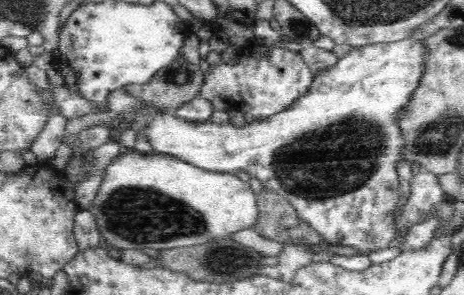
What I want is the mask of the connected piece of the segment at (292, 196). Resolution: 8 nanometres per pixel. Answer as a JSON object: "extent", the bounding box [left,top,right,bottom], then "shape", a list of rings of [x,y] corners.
{"extent":[137,38,427,254],"shape":[[[403,38],[397,42],[389,42],[389,44],[369,44],[352,48],[345,56],[340,58],[331,68],[321,69],[314,75],[310,89],[297,98],[293,105],[288,106],[285,110],[267,117],[266,119],[254,120],[252,123],[246,123],[244,126],[234,126],[230,122],[225,124],[217,124],[213,121],[191,122],[169,113],[155,114],[147,118],[146,129],[137,136],[143,135],[150,141],[155,153],[163,153],[179,158],[188,164],[199,167],[202,170],[219,172],[219,173],[237,173],[245,171],[252,178],[259,180],[264,189],[281,194],[285,201],[289,201],[291,206],[297,211],[299,218],[307,225],[311,226],[322,241],[329,245],[348,245],[355,250],[359,250],[361,254],[369,254],[381,248],[387,248],[397,236],[397,222],[395,218],[395,210],[397,210],[400,195],[400,178],[396,171],[396,165],[402,160],[402,150],[404,140],[402,130],[396,123],[400,117],[401,109],[409,102],[415,87],[419,84],[421,75],[423,74],[423,57],[427,54],[424,40],[415,40],[414,38]]]}

